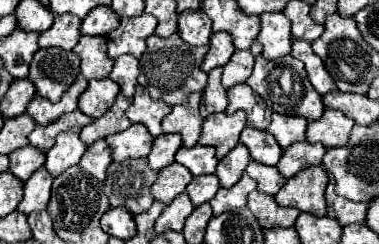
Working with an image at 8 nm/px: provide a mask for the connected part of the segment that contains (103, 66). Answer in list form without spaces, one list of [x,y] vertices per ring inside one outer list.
[[[81,36],[73,48],[81,56],[81,74],[87,80],[101,80],[111,74],[113,60],[107,56],[107,40],[101,36]]]

